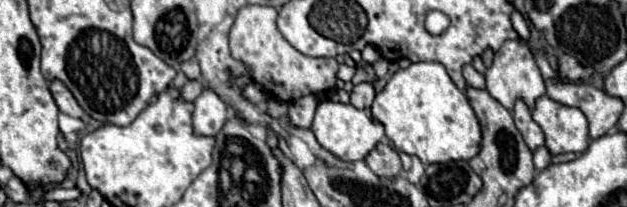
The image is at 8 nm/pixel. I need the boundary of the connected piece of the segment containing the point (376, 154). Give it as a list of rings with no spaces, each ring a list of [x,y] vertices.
[[[379,143],[365,159],[365,163],[369,165],[369,169],[381,177],[381,179],[393,179],[403,171],[403,163],[399,159],[399,153],[395,149],[391,149],[385,143]]]

